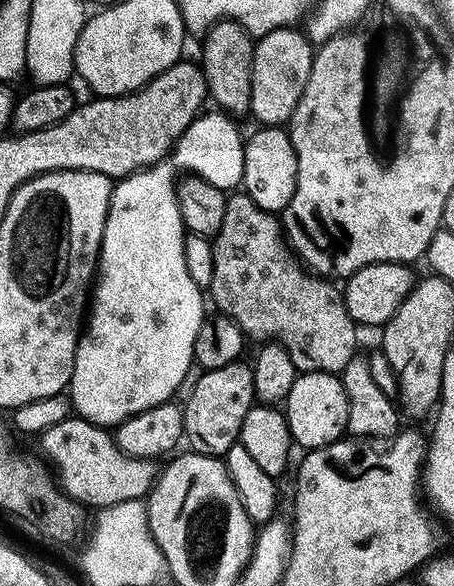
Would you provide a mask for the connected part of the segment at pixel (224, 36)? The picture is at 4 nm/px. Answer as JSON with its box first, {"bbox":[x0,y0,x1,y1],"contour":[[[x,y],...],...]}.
{"bbox":[199,19,254,117],"contour":[[[218,19],[205,32],[201,43],[201,59],[199,66],[205,75],[205,90],[208,98],[213,99],[218,108],[230,117],[250,114],[251,101],[251,73],[253,72],[253,44],[254,36],[250,35],[243,25],[233,19]]]}

